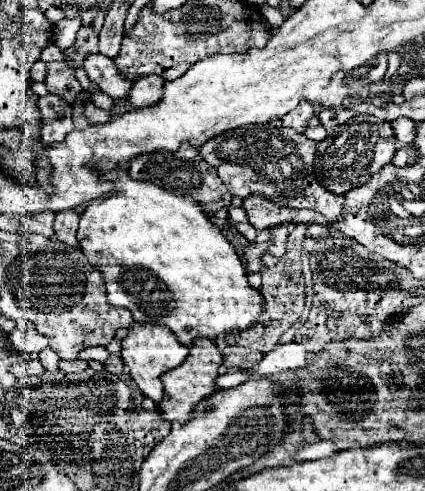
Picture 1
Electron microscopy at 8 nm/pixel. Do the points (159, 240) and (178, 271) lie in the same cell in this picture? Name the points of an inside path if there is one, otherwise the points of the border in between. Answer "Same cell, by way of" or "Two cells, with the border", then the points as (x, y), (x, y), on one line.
Same cell, by way of (164, 255)

